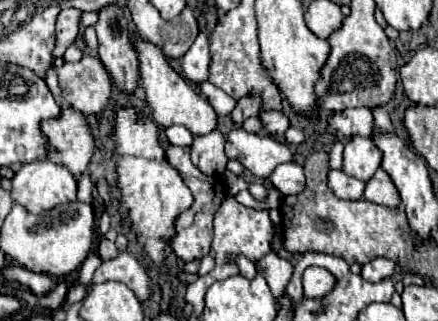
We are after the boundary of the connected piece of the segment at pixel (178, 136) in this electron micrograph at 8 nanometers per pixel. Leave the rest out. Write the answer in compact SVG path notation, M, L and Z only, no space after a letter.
M169 126L165 130L165 134L167 134L169 142L177 144L177 146L189 146L191 140L193 140L193 136L185 128L181 128L181 126Z

